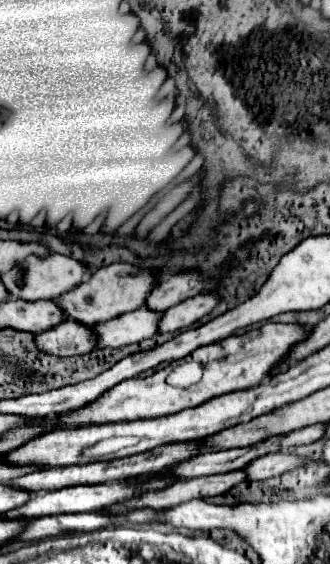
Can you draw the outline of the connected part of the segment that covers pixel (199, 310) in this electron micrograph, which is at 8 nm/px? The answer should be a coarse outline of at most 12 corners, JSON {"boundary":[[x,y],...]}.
{"boundary":[[200,293],[164,313],[158,333],[190,327],[208,315],[218,295]]}

